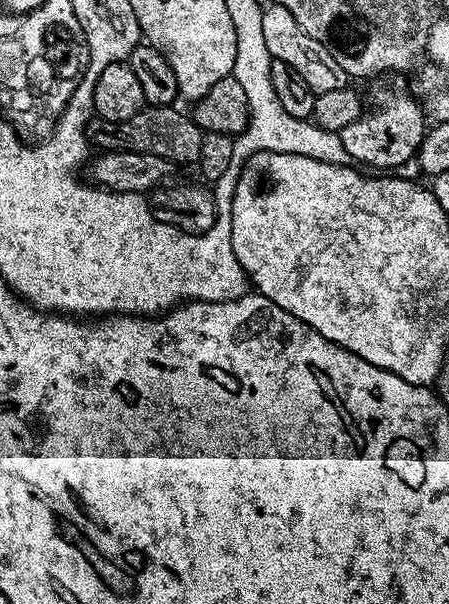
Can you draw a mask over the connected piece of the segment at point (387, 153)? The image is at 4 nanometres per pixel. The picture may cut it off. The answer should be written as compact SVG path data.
M390 97L379 113L367 112L356 123L344 127L341 137L351 162L371 165L374 171L394 171L405 160L416 156L427 132L428 118L415 98L413 101L410 97Z

